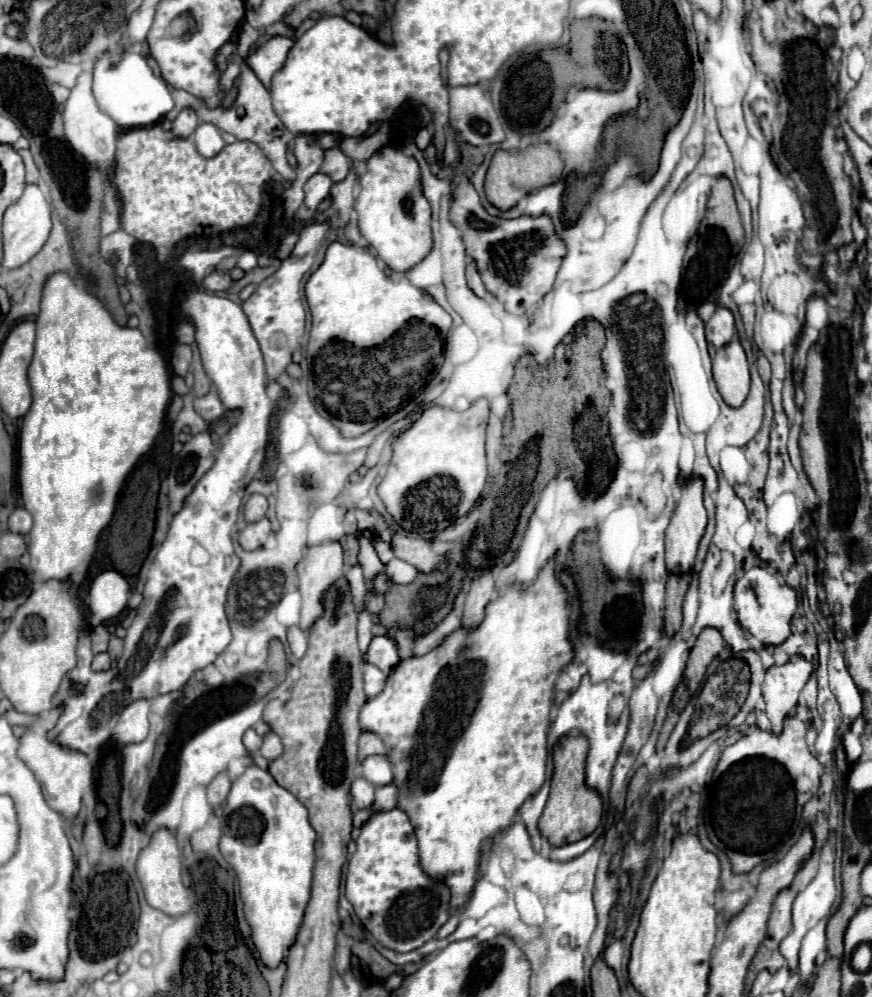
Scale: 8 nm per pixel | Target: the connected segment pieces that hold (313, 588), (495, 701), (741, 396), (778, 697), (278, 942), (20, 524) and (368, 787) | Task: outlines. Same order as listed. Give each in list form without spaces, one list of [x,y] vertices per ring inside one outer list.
[[[338,542],[312,546],[308,548],[306,560],[298,562],[298,588],[302,594],[302,620],[300,628],[308,632],[316,620],[320,620],[320,612],[324,612],[324,592],[344,576],[342,566],[342,548]]]
[[[552,558],[542,568],[542,572],[538,574],[538,578],[532,586],[528,586],[526,590],[522,590],[518,586],[510,586],[504,596],[490,602],[486,606],[486,618],[482,620],[482,624],[476,630],[458,628],[454,634],[450,634],[442,642],[442,646],[434,648],[430,654],[420,656],[420,658],[402,660],[392,670],[392,674],[388,676],[382,694],[378,694],[372,700],[366,700],[364,708],[360,710],[362,732],[378,734],[388,748],[386,756],[388,756],[388,762],[392,764],[392,774],[394,774],[392,782],[398,788],[396,806],[400,810],[404,810],[408,814],[408,818],[412,820],[416,840],[418,840],[420,866],[424,868],[424,872],[428,872],[428,876],[436,876],[436,880],[444,880],[444,884],[448,884],[448,888],[452,892],[452,910],[460,910],[472,896],[472,890],[476,884],[476,874],[480,868],[480,858],[482,858],[482,852],[480,852],[482,844],[486,840],[494,838],[496,834],[504,832],[512,824],[514,814],[520,810],[524,800],[534,796],[544,784],[546,758],[548,758],[546,732],[548,732],[548,724],[550,724],[550,706],[552,706],[552,696],[554,696],[554,682],[556,682],[560,670],[572,658],[574,658],[574,650],[572,650],[572,644],[568,640],[568,598],[566,598],[564,588],[558,584],[558,580],[554,576],[554,558]]]
[[[730,340],[722,348],[716,348],[712,372],[724,402],[732,408],[742,406],[750,390],[750,374],[748,360],[740,340]]]
[[[792,656],[784,666],[772,666],[766,670],[766,680],[762,684],[762,694],[766,702],[766,712],[772,712],[772,730],[780,730],[782,720],[794,714],[796,700],[804,684],[812,674],[812,662],[802,656]]]
[[[250,766],[232,782],[222,810],[220,852],[238,876],[250,938],[266,968],[276,968],[284,962],[286,950],[298,936],[304,908],[310,900],[314,842],[316,832],[308,822],[306,808],[278,786],[270,772]]]
[[[16,508],[12,514],[10,514],[10,520],[8,520],[8,528],[16,534],[28,534],[30,528],[32,528],[32,516],[24,510],[24,508]]]
[[[356,778],[352,782],[352,798],[354,798],[354,810],[370,808],[374,802],[374,786],[364,778]]]

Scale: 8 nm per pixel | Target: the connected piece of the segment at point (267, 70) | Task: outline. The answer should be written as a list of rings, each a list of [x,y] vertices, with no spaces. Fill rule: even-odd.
[[[272,36],[268,42],[264,42],[258,50],[254,50],[248,58],[250,68],[256,72],[260,82],[270,88],[270,80],[274,72],[278,72],[288,56],[288,50],[292,48],[292,40],[286,36]]]

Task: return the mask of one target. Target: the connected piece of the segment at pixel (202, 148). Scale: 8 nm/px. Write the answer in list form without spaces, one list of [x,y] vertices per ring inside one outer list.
[[[200,124],[196,132],[192,134],[192,142],[200,156],[212,158],[224,148],[224,140],[220,136],[220,130],[214,124]]]

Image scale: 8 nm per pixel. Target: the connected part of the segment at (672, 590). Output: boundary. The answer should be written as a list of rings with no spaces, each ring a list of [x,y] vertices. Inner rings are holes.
[[[670,574],[666,588],[666,634],[674,636],[682,624],[682,600],[690,584],[690,574]]]

